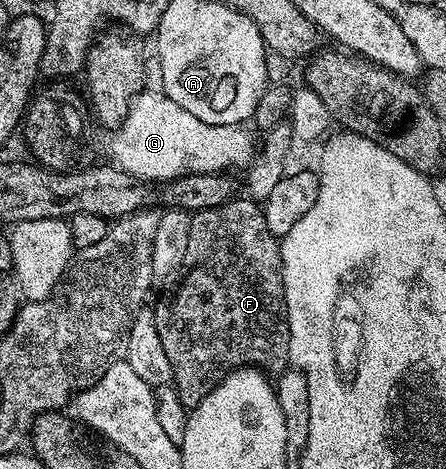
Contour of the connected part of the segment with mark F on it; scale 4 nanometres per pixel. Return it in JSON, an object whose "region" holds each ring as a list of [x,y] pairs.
{"region":[[[236,199],[221,207],[203,209],[192,216],[189,251],[185,251],[183,260],[187,270],[178,282],[179,290],[167,313],[155,313],[161,344],[172,364],[171,380],[188,411],[195,409],[197,403],[201,403],[201,399],[205,399],[205,395],[209,395],[209,391],[213,391],[213,387],[217,387],[235,369],[254,367],[268,375],[278,375],[289,368],[291,352],[283,303],[280,244],[280,238],[269,231],[269,223],[265,223],[258,201]]]}

